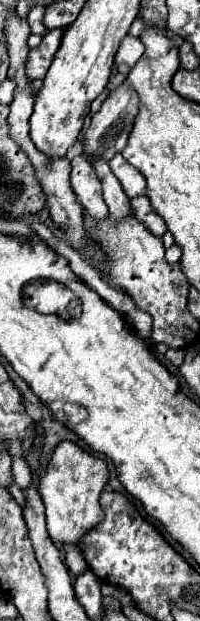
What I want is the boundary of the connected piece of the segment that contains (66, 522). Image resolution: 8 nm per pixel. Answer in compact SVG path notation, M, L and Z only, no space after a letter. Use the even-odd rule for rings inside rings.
M69 440L57 444L45 466L45 474L39 482L39 496L45 504L47 530L51 540L77 546L83 534L87 534L97 522L103 520L99 494L103 492L107 480L109 480L109 470L101 458L85 452L81 446Z

